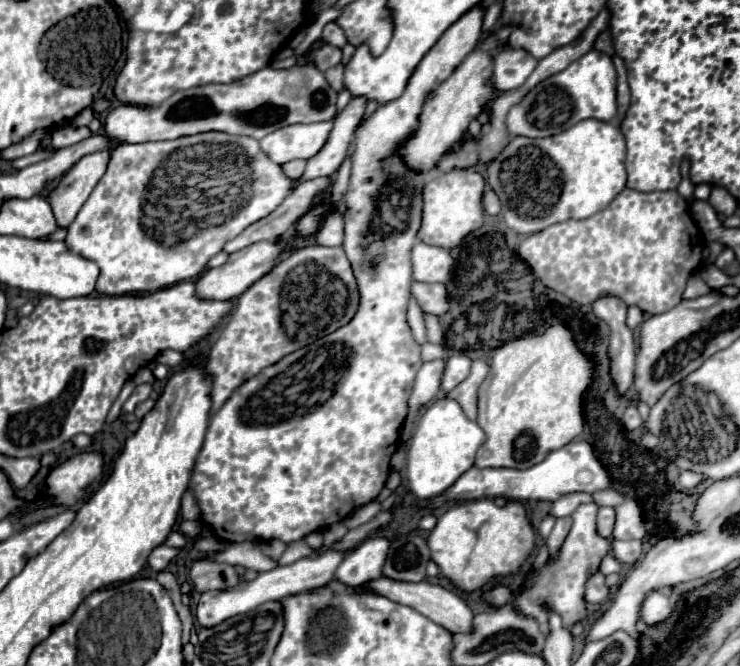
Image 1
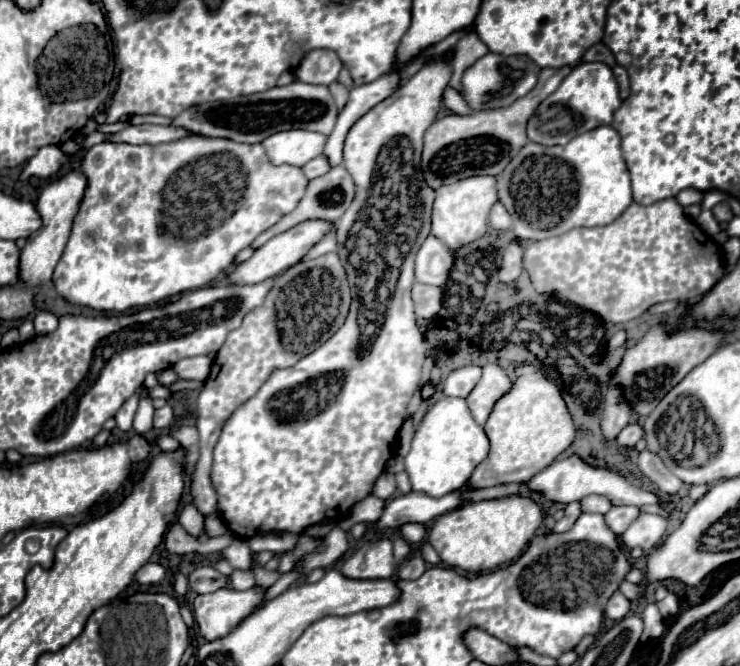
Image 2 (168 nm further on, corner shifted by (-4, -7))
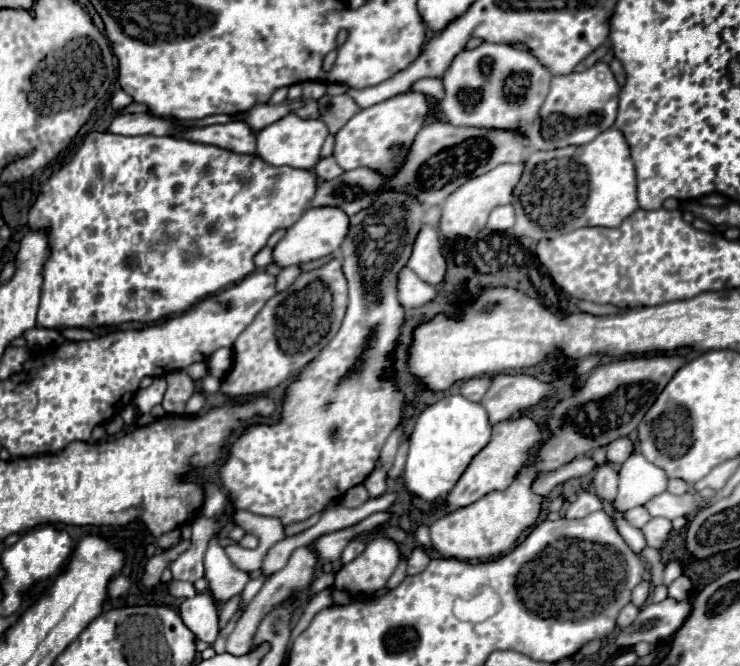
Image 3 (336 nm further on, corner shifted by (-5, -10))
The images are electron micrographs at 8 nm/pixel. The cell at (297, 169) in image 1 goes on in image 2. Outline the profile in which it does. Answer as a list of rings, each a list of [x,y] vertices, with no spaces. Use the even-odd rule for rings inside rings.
[[[321,155],[321,157],[315,157],[313,161],[309,161],[309,163],[303,167],[303,173],[305,173],[307,179],[315,179],[315,177],[319,177],[319,175],[325,175],[329,169],[331,169],[329,163],[327,163],[325,157]]]

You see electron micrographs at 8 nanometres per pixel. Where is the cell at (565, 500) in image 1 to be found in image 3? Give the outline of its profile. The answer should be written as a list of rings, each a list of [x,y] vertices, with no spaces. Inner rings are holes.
[[[636,452],[622,464],[618,472],[618,496],[614,506],[622,512],[642,506],[654,496],[666,492],[666,486],[666,472]]]

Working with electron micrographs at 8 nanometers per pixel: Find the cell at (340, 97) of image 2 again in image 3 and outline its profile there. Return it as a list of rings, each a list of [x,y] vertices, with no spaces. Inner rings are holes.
[[[340,94],[340,96],[322,96],[318,100],[318,110],[320,110],[320,120],[328,126],[330,134],[336,134],[342,124],[346,124],[346,120],[350,120],[360,106],[348,96],[348,94]]]

